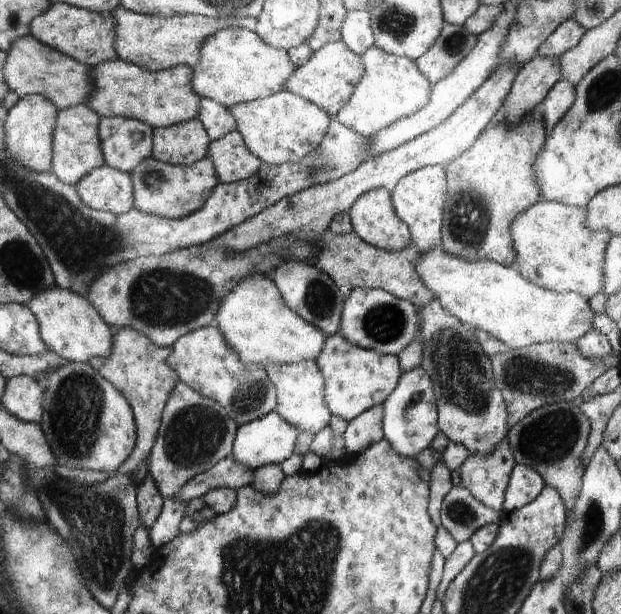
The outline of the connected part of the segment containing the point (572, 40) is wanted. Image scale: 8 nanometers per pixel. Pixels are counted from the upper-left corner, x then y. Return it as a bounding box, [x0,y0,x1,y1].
[537,17,586,58]

